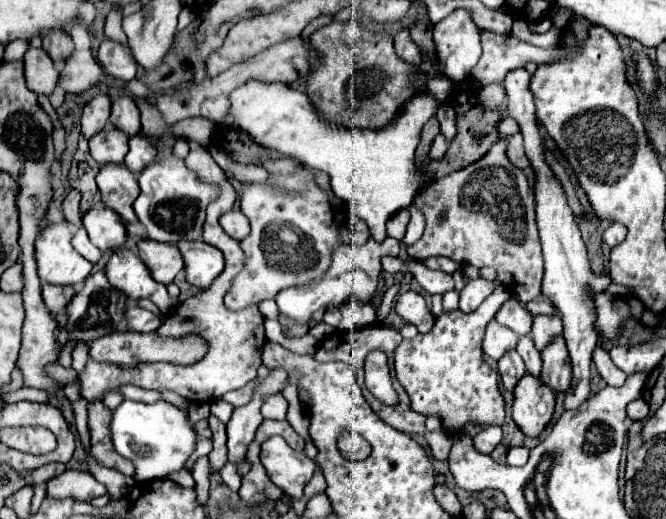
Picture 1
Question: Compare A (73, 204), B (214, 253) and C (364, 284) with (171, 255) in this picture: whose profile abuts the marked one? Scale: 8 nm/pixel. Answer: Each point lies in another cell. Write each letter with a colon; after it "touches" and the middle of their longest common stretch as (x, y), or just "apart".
A: apart
B: touches (182, 257)
C: apart

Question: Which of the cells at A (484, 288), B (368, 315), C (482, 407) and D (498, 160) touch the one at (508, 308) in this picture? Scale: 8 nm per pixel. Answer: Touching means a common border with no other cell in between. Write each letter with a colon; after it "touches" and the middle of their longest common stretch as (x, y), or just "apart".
A: apart
B: apart
C: touches (501, 306)
D: touches (517, 297)

